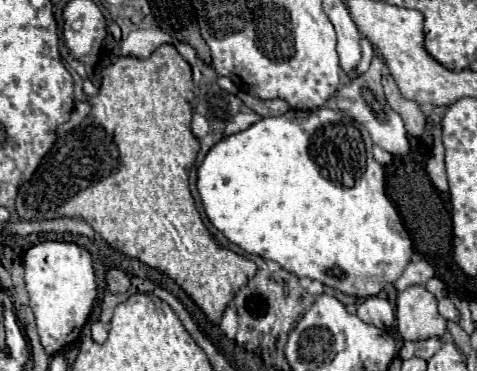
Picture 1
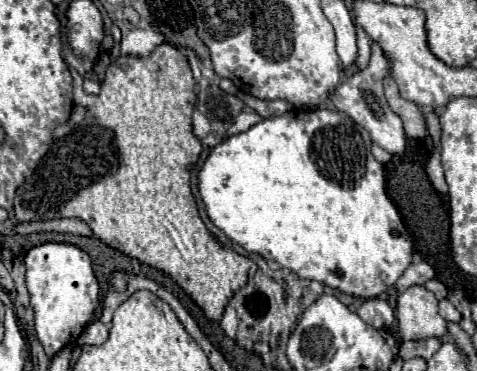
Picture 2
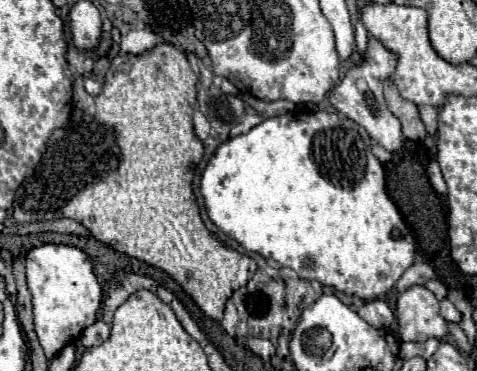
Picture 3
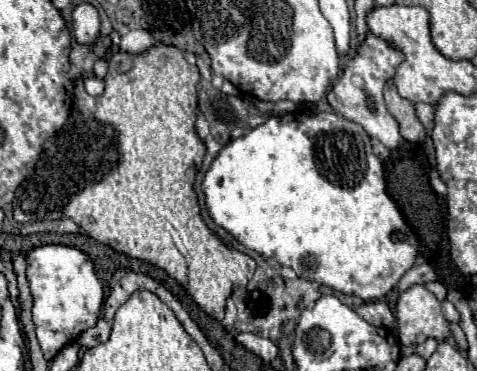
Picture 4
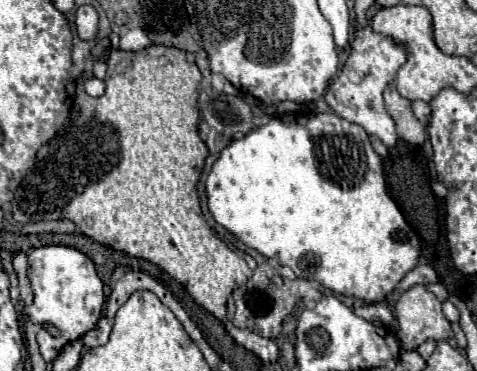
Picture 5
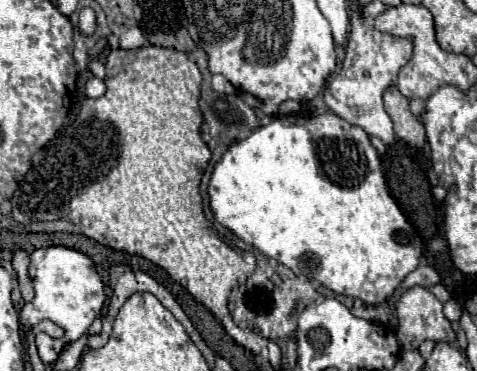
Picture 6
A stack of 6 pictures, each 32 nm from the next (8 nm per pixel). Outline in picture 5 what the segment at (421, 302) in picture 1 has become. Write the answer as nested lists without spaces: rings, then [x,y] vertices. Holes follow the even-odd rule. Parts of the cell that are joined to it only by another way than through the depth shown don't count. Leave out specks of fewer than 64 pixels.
[[[412,286],[396,302],[398,340],[402,348],[414,350],[428,338],[450,340],[452,328],[442,314],[440,300],[426,286]]]

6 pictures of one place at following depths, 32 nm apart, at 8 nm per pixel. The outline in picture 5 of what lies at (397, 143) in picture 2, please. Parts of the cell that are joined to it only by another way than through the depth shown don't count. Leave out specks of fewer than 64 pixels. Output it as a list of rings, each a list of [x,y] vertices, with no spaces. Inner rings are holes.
[[[366,26],[364,30],[356,30],[354,42],[352,42],[352,52],[342,68],[342,74],[336,76],[330,82],[330,90],[326,90],[326,102],[328,106],[342,118],[346,118],[348,122],[360,124],[368,136],[380,138],[384,146],[394,148],[398,142],[398,132],[396,132],[396,124],[390,118],[390,114],[384,108],[384,100],[382,100],[382,92],[386,88],[386,84],[390,80],[394,80],[398,68],[406,62],[406,52],[404,46],[398,46],[392,38],[380,36],[376,32],[372,32],[370,26]]]

